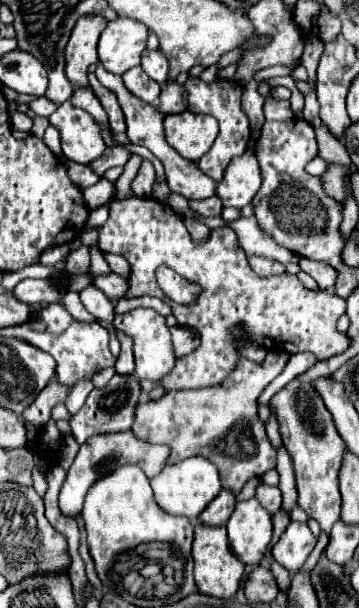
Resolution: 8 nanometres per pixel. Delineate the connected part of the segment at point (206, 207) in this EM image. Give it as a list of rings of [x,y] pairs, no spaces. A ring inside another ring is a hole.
[[[213,195],[213,197],[207,197],[207,199],[199,199],[199,201],[189,201],[189,207],[197,213],[203,213],[203,215],[219,215],[221,213],[221,201]]]

